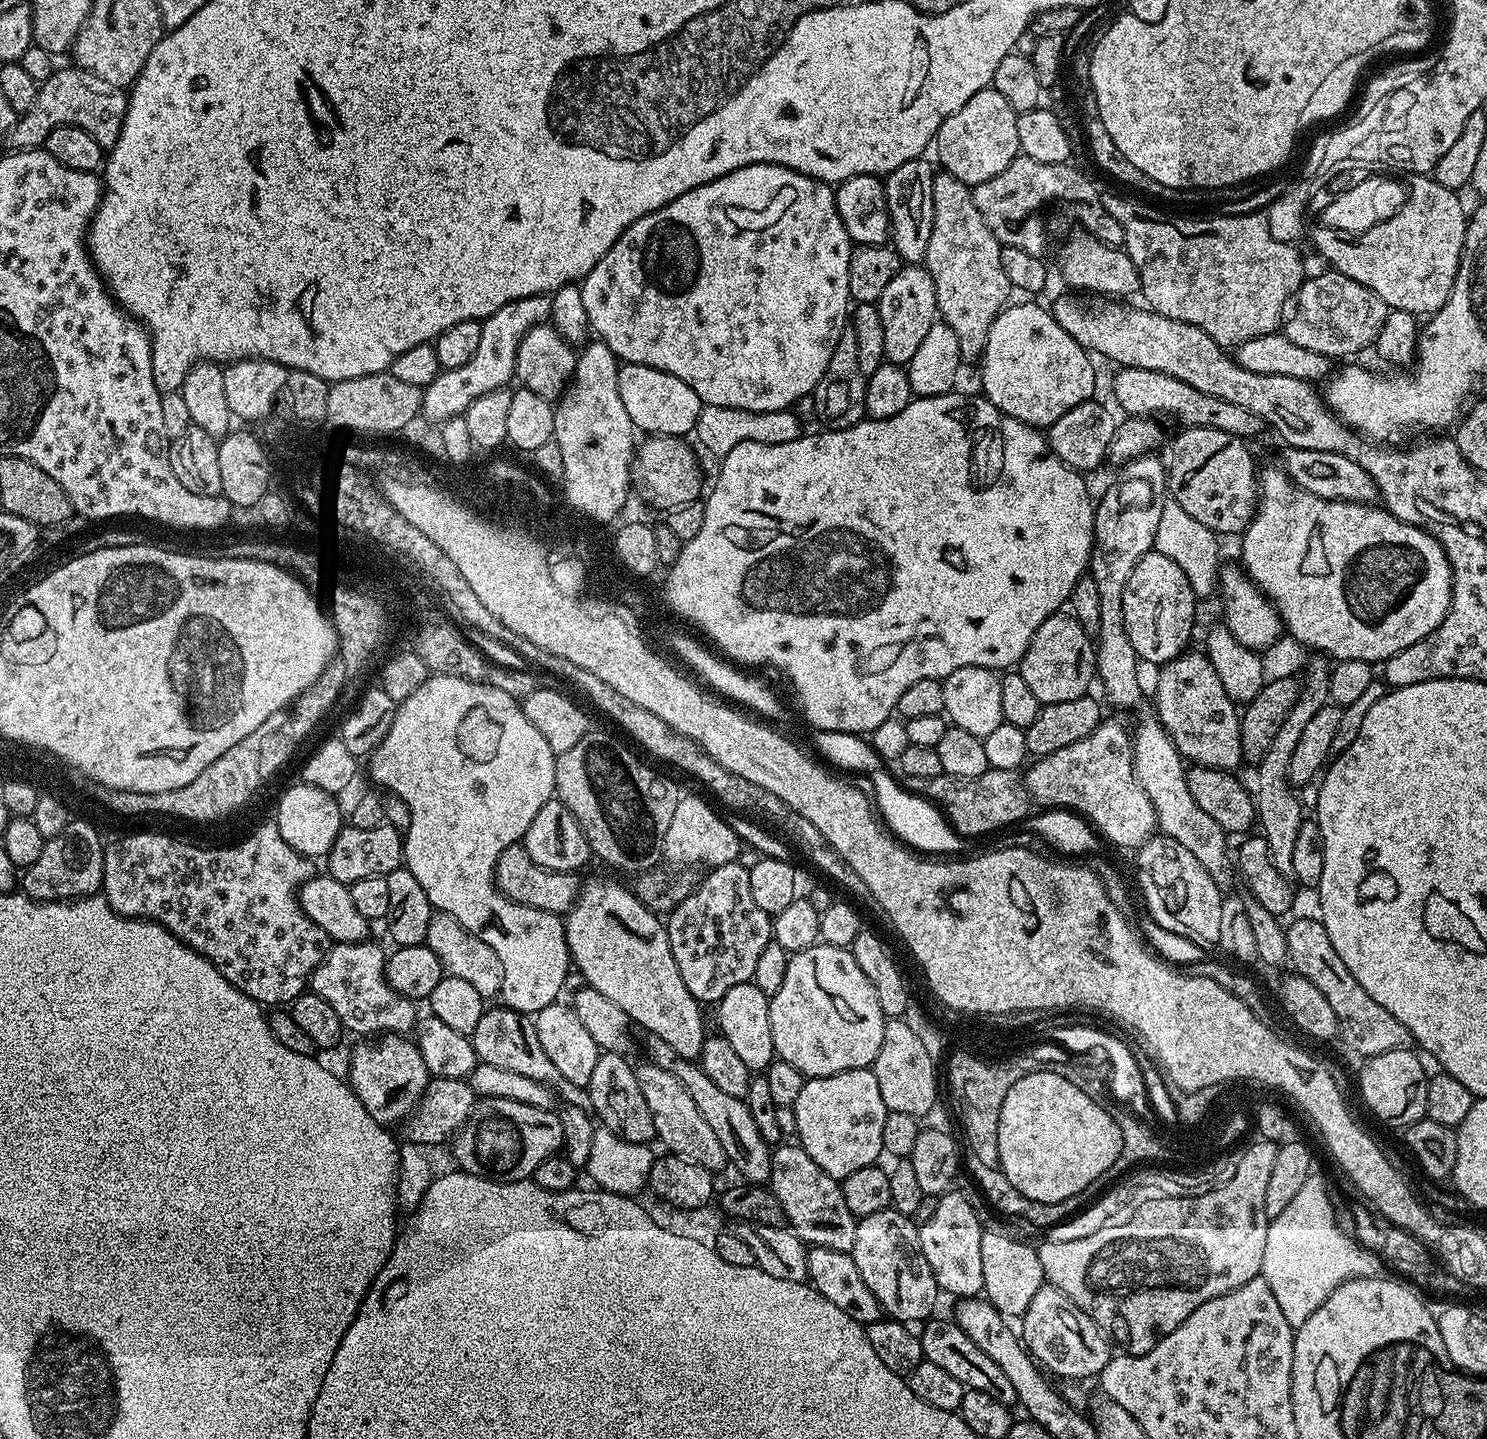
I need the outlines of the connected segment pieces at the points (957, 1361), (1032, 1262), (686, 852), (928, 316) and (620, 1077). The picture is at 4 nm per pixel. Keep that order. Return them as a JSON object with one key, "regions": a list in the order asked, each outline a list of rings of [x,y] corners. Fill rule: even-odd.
{"regions":[[[[929,1318],[923,1321],[921,1328],[924,1329],[919,1329],[918,1332],[923,1359],[934,1362],[934,1366],[947,1370],[953,1378],[958,1378],[964,1389],[982,1390],[982,1394],[990,1394],[990,1398],[995,1398],[997,1402],[1015,1405],[1017,1399],[1014,1385],[1011,1384],[1010,1378],[1006,1378],[1006,1373],[982,1351],[982,1346],[975,1344],[966,1334],[966,1330],[956,1325],[955,1319],[936,1319]]],[[[985,1230],[982,1234],[982,1282],[983,1295],[1005,1318],[1023,1317],[1026,1306],[1034,1299],[1034,1294],[1046,1283],[1042,1262],[1033,1245],[1023,1244],[1004,1232]]],[[[681,795],[678,807],[674,810],[670,827],[666,829],[666,838],[662,849],[662,856],[665,861],[673,860],[676,864],[705,864],[705,869],[711,870],[722,866],[724,863],[739,861],[742,856],[740,855],[740,848],[742,849],[740,836],[733,830],[727,819],[724,821],[702,797]]],[[[919,264],[901,266],[898,274],[890,278],[886,290],[882,290],[875,306],[882,322],[882,346],[885,361],[889,364],[907,366],[910,358],[914,358],[918,345],[926,339],[930,326],[938,320],[934,278],[930,278],[928,269]]],[[[603,1051],[596,1062],[586,1087],[590,1102],[600,1118],[599,1123],[624,1141],[635,1145],[649,1143],[654,1133],[654,1122],[647,1109],[646,1098],[639,1089],[635,1067],[623,1053]]]]}

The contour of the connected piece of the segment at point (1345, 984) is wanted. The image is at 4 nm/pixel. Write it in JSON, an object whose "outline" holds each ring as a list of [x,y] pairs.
{"outline":[[[1315,915],[1304,916],[1301,920],[1296,920],[1291,925],[1285,927],[1286,946],[1288,947],[1288,964],[1293,968],[1295,975],[1309,980],[1318,988],[1319,993],[1330,1002],[1331,1009],[1337,1015],[1339,1024],[1339,1039],[1344,1039],[1344,1044],[1352,1052],[1357,1052],[1360,1058],[1386,1054],[1386,1050],[1395,1048],[1407,1048],[1410,1044],[1410,1037],[1406,1026],[1394,1018],[1346,970],[1346,962],[1338,958],[1338,950],[1330,946],[1330,934],[1326,934],[1326,926]]]}

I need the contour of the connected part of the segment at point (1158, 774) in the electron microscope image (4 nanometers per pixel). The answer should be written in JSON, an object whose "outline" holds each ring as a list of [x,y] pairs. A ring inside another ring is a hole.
{"outline":[[[1149,454],[1146,456],[1139,456],[1133,460],[1129,460],[1127,464],[1123,465],[1119,469],[1120,472],[1116,476],[1116,481],[1101,494],[1100,500],[1095,501],[1094,504],[1094,534],[1092,535],[1092,557],[1088,559],[1088,572],[1094,578],[1094,586],[1098,586],[1098,630],[1094,633],[1095,640],[1095,650],[1096,650],[1096,674],[1095,679],[1098,681],[1098,688],[1104,691],[1103,699],[1106,701],[1108,699],[1108,704],[1112,708],[1121,708],[1124,712],[1136,712],[1136,729],[1133,727],[1131,729],[1130,735],[1132,737],[1132,761],[1134,762],[1134,774],[1138,778],[1138,786],[1142,786],[1142,790],[1146,792],[1146,798],[1150,800],[1154,810],[1156,811],[1156,822],[1159,831],[1165,836],[1174,838],[1174,842],[1178,842],[1178,846],[1182,846],[1185,850],[1190,850],[1190,854],[1194,854],[1194,858],[1198,858],[1198,862],[1202,862],[1202,870],[1206,870],[1206,874],[1210,874],[1210,878],[1214,878],[1214,882],[1218,885],[1227,885],[1228,880],[1228,868],[1230,872],[1230,848],[1228,852],[1228,840],[1229,837],[1222,830],[1222,826],[1218,826],[1218,822],[1214,822],[1214,818],[1210,818],[1210,814],[1206,814],[1204,811],[1198,807],[1198,802],[1194,802],[1194,798],[1190,795],[1190,788],[1186,786],[1186,761],[1180,752],[1174,746],[1174,742],[1166,734],[1166,730],[1160,725],[1160,719],[1156,717],[1155,711],[1151,707],[1140,708],[1144,704],[1144,688],[1140,685],[1140,668],[1141,665],[1138,663],[1138,657],[1134,646],[1130,646],[1130,638],[1126,634],[1126,626],[1124,625],[1124,619],[1122,618],[1122,594],[1126,590],[1126,578],[1130,578],[1130,570],[1134,570],[1134,566],[1138,566],[1138,558],[1142,558],[1142,554],[1153,551],[1154,545],[1156,543],[1156,534],[1158,532],[1158,518],[1162,516],[1162,510],[1166,503],[1166,464],[1163,459],[1160,460],[1156,457],[1156,454]]]}

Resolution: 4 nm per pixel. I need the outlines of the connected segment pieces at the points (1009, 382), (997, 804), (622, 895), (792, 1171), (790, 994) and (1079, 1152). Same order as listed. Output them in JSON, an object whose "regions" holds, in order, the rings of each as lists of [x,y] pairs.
{"regions":[[[[1012,302],[997,314],[988,327],[982,363],[979,365],[980,384],[984,387],[981,388],[982,394],[995,408],[1002,410],[1010,418],[1018,418],[1018,422],[1046,430],[1054,422],[1058,422],[1058,418],[1062,418],[1066,410],[1074,410],[1074,406],[1097,395],[1096,368],[1091,359],[1093,360],[1093,357],[1089,349],[1083,348],[1078,341],[1070,338],[1070,334],[1066,334],[1066,330],[1058,326],[1058,322],[1045,305],[1043,308],[1040,304]]],[[[989,768],[978,778],[954,778],[946,775],[938,778],[905,776],[902,785],[906,791],[935,804],[950,827],[963,838],[988,836],[999,828],[1008,828],[1011,824],[1018,823],[1024,815],[1023,820],[1029,815],[1030,800],[1022,787],[1022,776],[1019,771]]],[[[585,879],[576,903],[566,914],[563,926],[567,955],[584,975],[583,983],[587,987],[610,998],[610,1002],[626,1010],[629,1021],[637,1029],[645,1028],[645,1033],[662,1038],[662,1042],[666,1042],[666,1046],[670,1046],[682,1058],[695,1061],[699,1057],[706,1035],[704,1016],[700,1013],[702,1004],[690,994],[682,980],[671,954],[665,921],[643,899],[639,900],[634,893],[612,880]]],[[[784,1142],[772,1148],[770,1187],[784,1211],[787,1227],[805,1245],[826,1250],[851,1252],[854,1246],[857,1216],[850,1214],[842,1198],[841,1181],[830,1178],[810,1154],[796,1142]]],[[[817,942],[810,945],[806,950],[791,953],[786,966],[786,978],[782,982],[782,987],[779,988],[778,994],[770,997],[768,1009],[770,1010],[770,1034],[774,1038],[776,1056],[781,1060],[790,1062],[790,1066],[794,1066],[806,1078],[833,1076],[839,1072],[854,1070],[855,1068],[871,1068],[874,1061],[876,1061],[876,1055],[882,1046],[882,1034],[884,1033],[886,1017],[882,1006],[878,1006],[878,994],[874,994],[874,986],[870,986],[870,978],[866,978],[866,974],[862,974],[862,966],[858,966],[858,962],[854,962],[852,953],[847,948],[839,948],[838,946]]],[[[1035,1070],[1015,1082],[1006,1093],[1006,1102],[1002,1102],[998,1118],[999,1169],[1006,1174],[1014,1190],[1018,1190],[1023,1196],[1040,1194],[1040,1202],[1048,1204],[1048,1176],[1058,1176],[1058,1170],[1064,1170],[1064,1166],[1078,1166],[1078,1156],[1090,1156],[1094,1142],[1118,1140],[1122,1140],[1121,1131],[1104,1106],[1094,1102],[1089,1095],[1058,1074]]]]}

